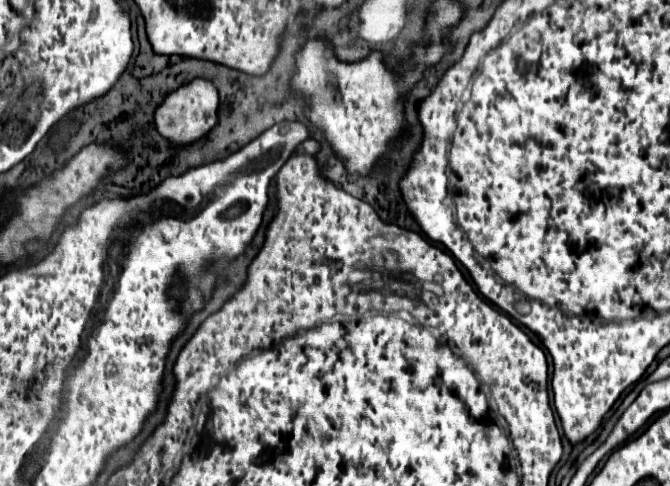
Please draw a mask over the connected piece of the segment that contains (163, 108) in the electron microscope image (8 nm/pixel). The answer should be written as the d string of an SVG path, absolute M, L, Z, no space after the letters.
M196 78L194 82L168 94L164 104L156 108L156 128L164 138L168 138L174 144L190 144L192 140L204 136L216 124L216 110L218 110L218 92L214 84Z

